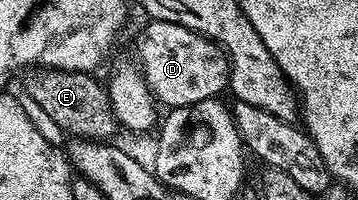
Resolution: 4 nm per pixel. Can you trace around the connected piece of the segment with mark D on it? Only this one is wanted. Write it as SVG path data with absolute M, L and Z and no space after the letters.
M156 19L147 24L134 43L134 55L142 80L161 106L192 107L200 101L219 98L221 91L229 88L230 59L218 44L172 21Z

